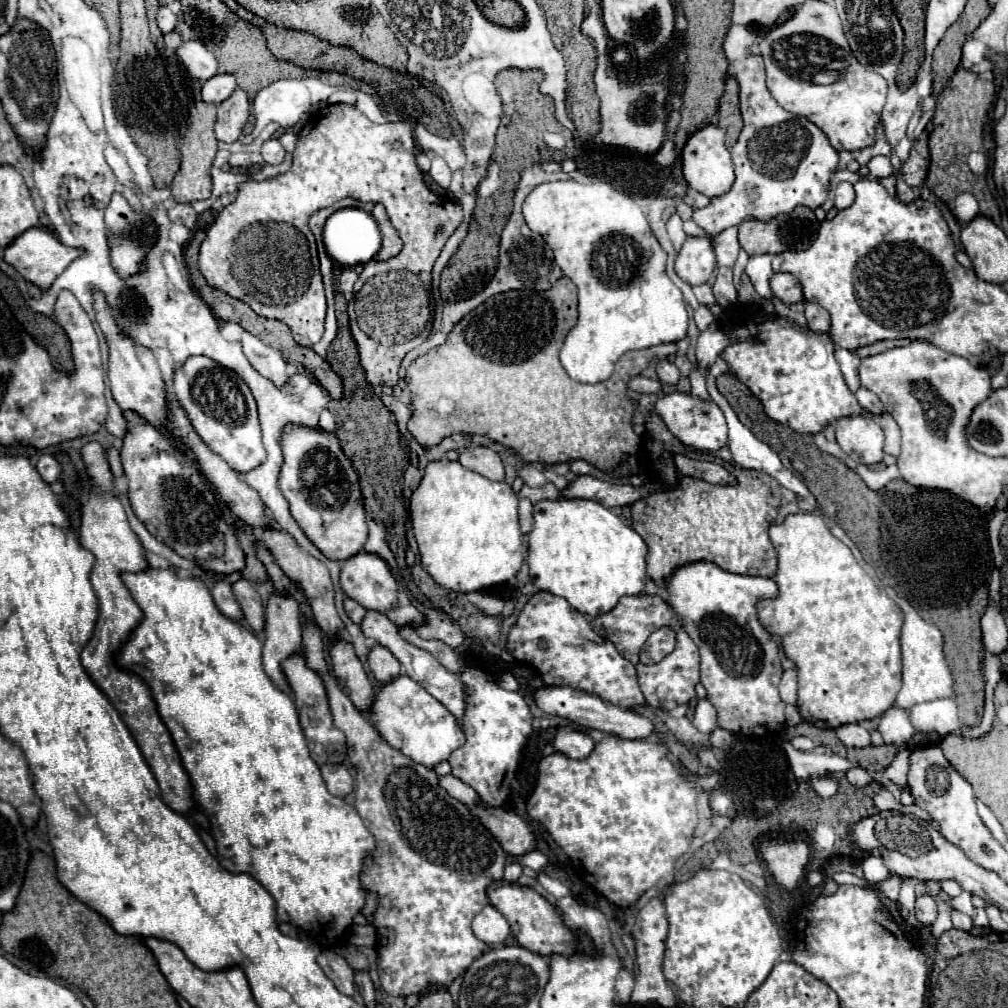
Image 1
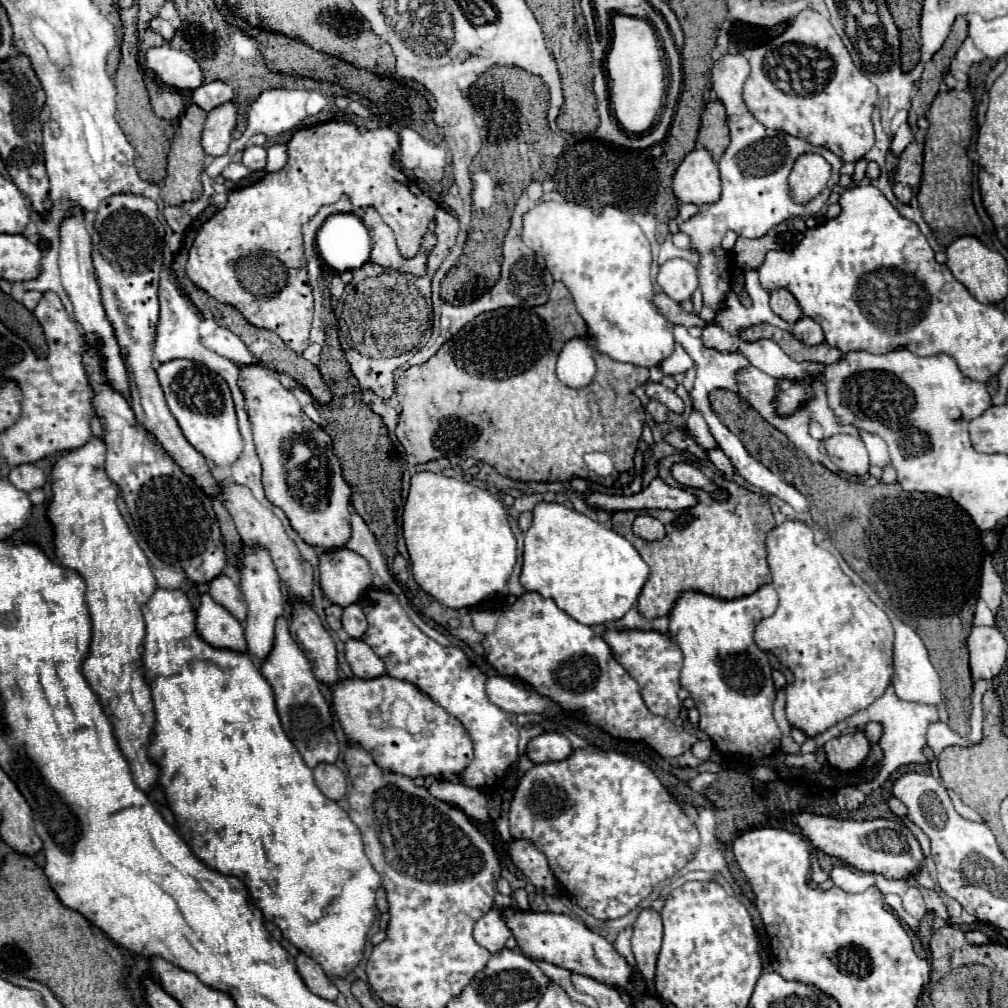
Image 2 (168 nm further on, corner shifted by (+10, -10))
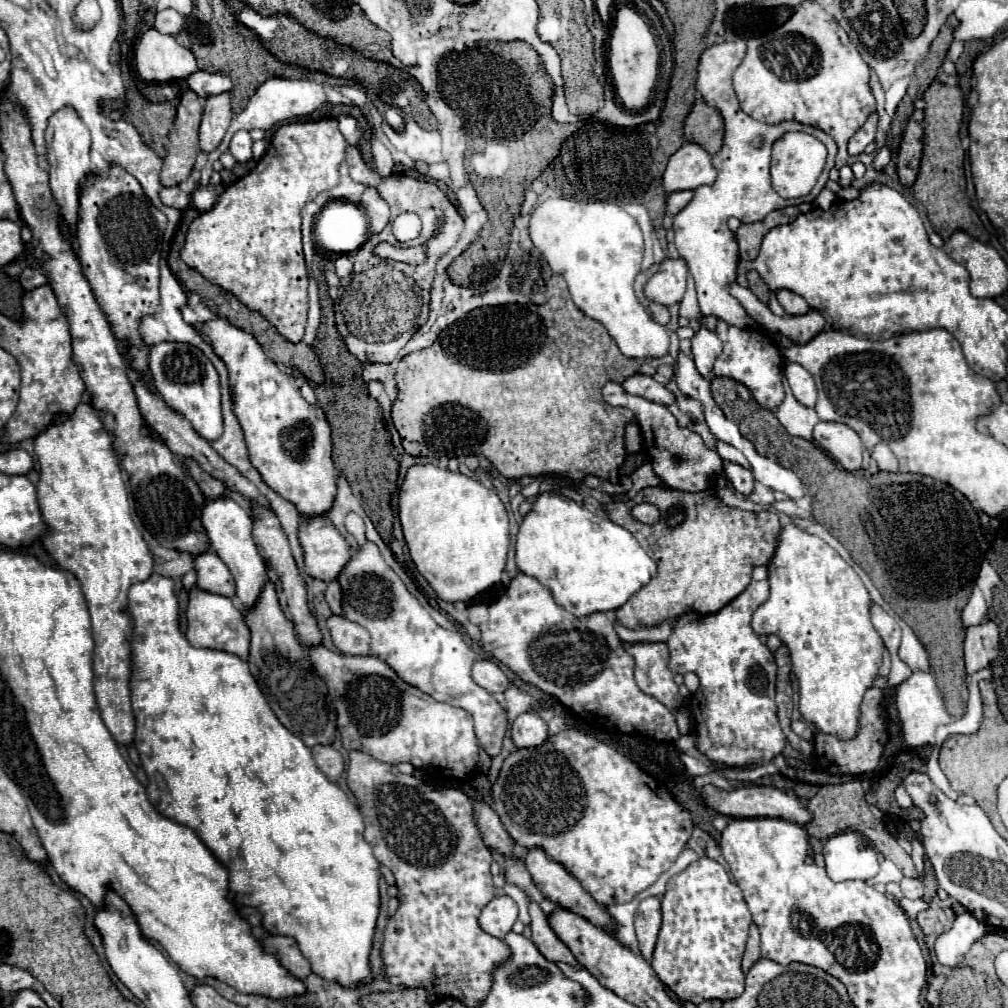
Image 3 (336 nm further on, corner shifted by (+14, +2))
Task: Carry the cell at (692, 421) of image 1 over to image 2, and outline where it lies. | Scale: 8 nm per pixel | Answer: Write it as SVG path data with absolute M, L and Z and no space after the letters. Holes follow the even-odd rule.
M713 449L713 451L709 451L707 455L709 455L709 459L713 461L713 465L715 465L719 471L723 471L727 477L733 477L733 475L737 473L735 467L733 467L733 463L729 461L729 457L727 457L721 449Z

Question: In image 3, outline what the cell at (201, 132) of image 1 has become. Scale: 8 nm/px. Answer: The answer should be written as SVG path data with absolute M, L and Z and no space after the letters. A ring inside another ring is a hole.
M185 91L181 95L175 127L169 133L167 157L161 169L161 183L165 187L179 185L185 181L195 165L195 157L199 153L199 123L203 115L205 99L193 91Z

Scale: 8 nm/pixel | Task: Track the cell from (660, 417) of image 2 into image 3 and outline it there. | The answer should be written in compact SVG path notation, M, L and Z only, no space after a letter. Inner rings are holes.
M607 383L603 387L603 399L609 405L625 405L637 415L637 423L643 433L643 443L649 445L647 453L651 457L653 471L661 479L661 485L665 485L665 489L681 489L689 493L703 491L709 485L709 479L715 479L715 475L723 469L723 459L713 449L707 449L697 433L679 427L665 405L647 401L637 395L629 395L621 389L619 383ZM675 457L679 457L679 463L673 461Z

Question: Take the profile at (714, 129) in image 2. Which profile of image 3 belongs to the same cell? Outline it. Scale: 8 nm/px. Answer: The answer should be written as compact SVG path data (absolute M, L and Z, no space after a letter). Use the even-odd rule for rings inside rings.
M697 99L685 121L685 139L701 145L707 153L715 155L721 149L723 131L721 113L707 105L705 99Z

